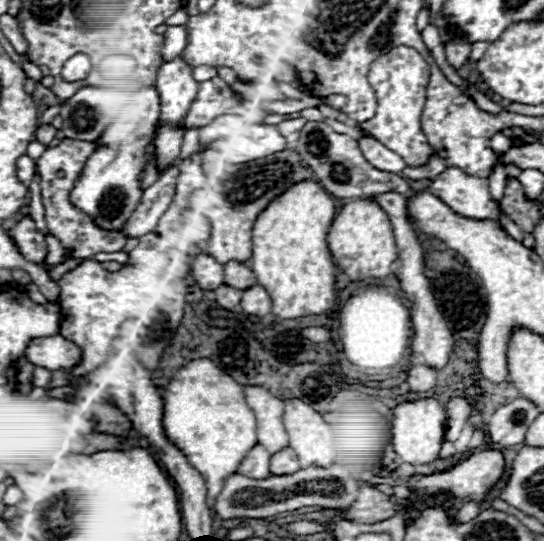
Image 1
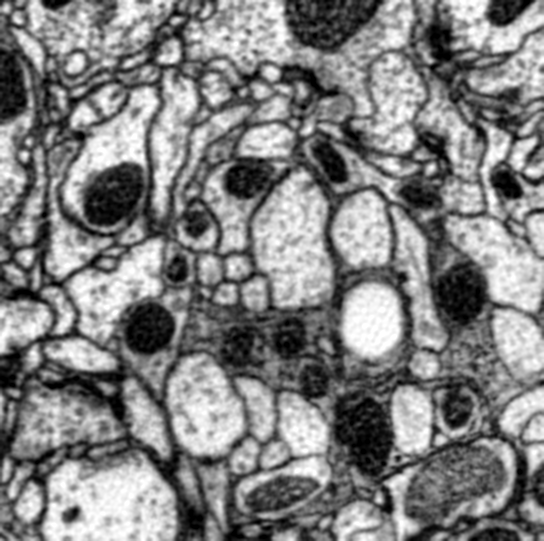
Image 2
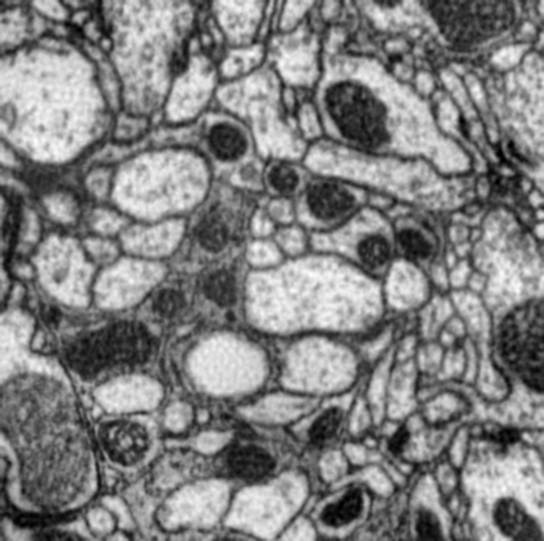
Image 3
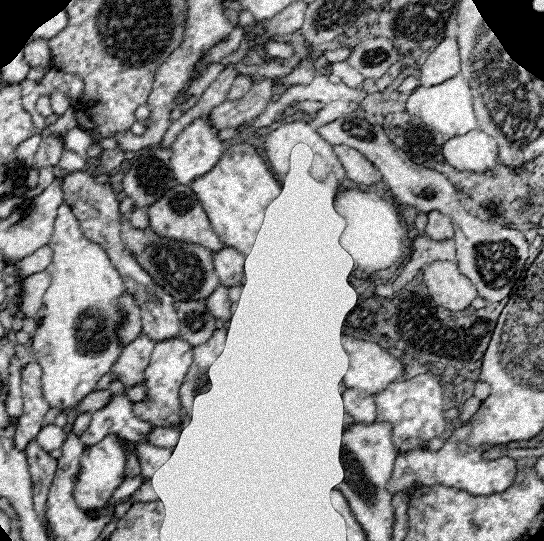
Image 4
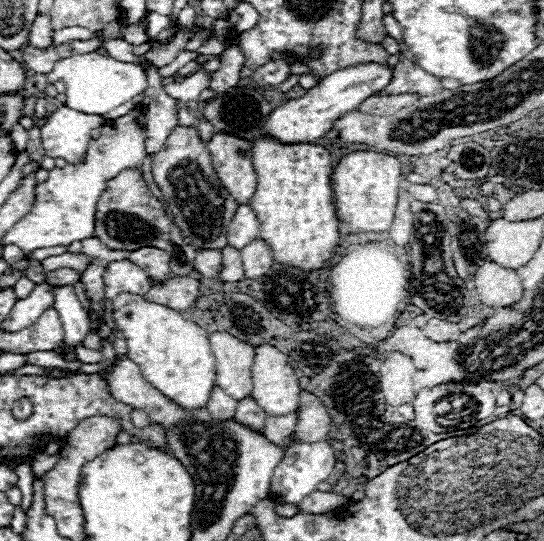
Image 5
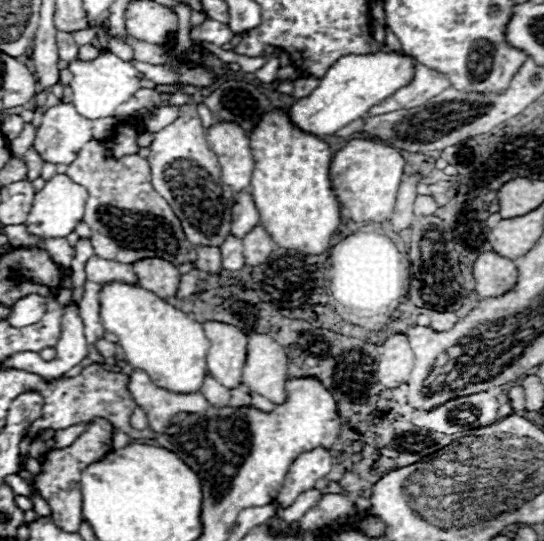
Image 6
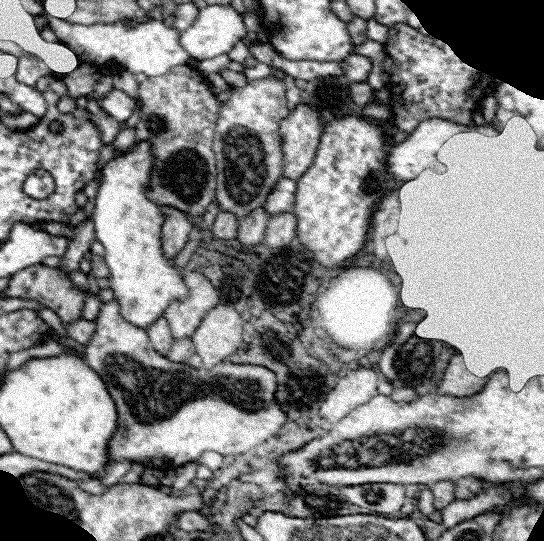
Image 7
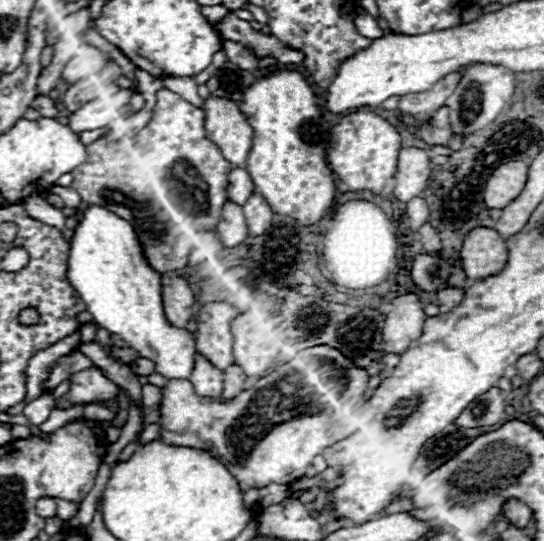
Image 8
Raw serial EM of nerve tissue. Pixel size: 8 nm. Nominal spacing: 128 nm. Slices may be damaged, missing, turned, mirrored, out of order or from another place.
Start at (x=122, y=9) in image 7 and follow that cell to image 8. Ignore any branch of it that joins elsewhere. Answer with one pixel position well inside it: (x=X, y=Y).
(x=15, y=94)

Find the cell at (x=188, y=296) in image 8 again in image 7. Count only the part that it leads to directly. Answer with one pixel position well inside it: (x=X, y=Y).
(x=176, y=230)

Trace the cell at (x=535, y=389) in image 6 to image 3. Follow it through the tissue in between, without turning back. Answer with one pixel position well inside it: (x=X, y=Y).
(x=100, y=523)

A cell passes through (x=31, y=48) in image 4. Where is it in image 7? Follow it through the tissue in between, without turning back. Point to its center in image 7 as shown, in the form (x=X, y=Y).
(x=363, y=1)

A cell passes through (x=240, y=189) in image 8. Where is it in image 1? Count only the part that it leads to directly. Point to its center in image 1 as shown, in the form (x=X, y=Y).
(x=238, y=276)

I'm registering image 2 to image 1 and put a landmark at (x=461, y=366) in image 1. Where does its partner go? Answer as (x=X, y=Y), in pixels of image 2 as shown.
(x=459, y=370)

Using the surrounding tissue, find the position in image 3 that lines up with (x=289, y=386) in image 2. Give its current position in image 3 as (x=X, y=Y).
(x=156, y=278)

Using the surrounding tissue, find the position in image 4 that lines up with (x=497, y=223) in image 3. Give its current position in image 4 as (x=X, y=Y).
(x=84, y=138)

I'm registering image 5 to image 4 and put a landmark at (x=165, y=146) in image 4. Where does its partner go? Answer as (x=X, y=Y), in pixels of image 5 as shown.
(x=265, y=107)

